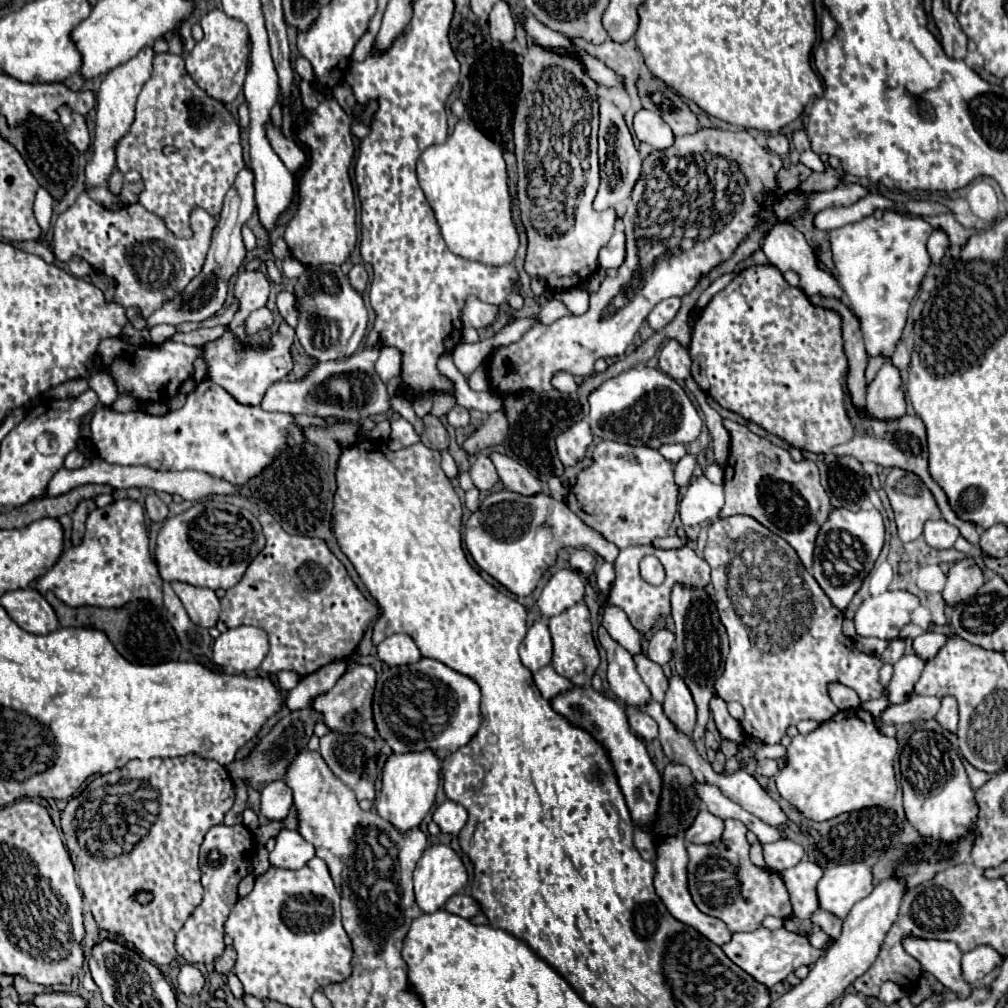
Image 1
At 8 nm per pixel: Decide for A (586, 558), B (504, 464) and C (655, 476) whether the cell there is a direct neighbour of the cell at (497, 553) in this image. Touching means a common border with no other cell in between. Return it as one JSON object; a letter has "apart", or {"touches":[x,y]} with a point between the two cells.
{"A":{"touches":[584,548]},"B":{"touches":[519,492]},"C":{"touches":[591,527]}}

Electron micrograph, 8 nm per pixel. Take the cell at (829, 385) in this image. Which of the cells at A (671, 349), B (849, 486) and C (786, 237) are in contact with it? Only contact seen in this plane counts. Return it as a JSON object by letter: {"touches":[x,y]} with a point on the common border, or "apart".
{"A":{"touches":[691,360]},"B":{"touches":[815,452]},"C":{"touches":[776,267]}}

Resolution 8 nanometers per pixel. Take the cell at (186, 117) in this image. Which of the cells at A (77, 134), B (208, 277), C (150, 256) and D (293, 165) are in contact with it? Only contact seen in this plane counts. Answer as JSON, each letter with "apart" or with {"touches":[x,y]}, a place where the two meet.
{"A":"apart","B":{"touches":[228,189]},"C":{"touches":[188,219]},"D":"apart"}

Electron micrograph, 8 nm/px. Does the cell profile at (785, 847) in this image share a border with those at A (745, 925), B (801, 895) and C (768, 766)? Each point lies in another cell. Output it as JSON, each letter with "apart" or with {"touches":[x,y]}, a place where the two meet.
{"A":{"touches":[773,871]},"B":{"touches":[793,866]},"C":"apart"}

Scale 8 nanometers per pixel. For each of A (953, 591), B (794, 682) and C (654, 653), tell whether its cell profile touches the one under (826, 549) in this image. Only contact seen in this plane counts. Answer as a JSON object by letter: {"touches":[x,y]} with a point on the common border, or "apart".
{"A":"apart","B":{"touches":[825,592]},"C":"apart"}

